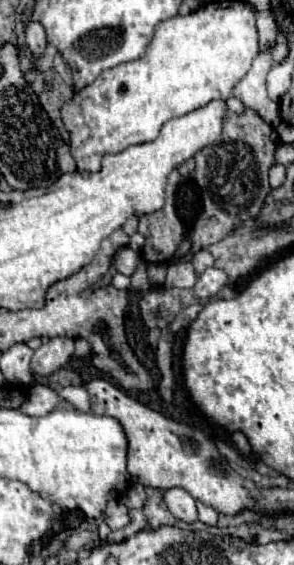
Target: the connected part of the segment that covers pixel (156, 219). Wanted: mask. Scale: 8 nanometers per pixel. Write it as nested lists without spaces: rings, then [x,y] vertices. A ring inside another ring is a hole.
[[[169,197],[165,199],[165,205],[163,209],[155,211],[155,213],[149,213],[149,215],[143,215],[139,217],[139,229],[137,229],[143,237],[145,237],[145,247],[143,247],[143,257],[151,263],[163,263],[163,261],[169,261],[175,253],[175,249],[179,247],[179,243],[185,239],[185,229],[175,213],[175,199]]]

